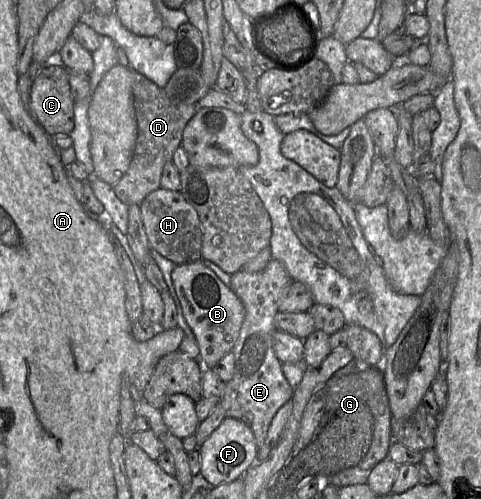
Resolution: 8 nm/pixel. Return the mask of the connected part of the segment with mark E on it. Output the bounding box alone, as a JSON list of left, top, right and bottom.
[219,258,294,448]

